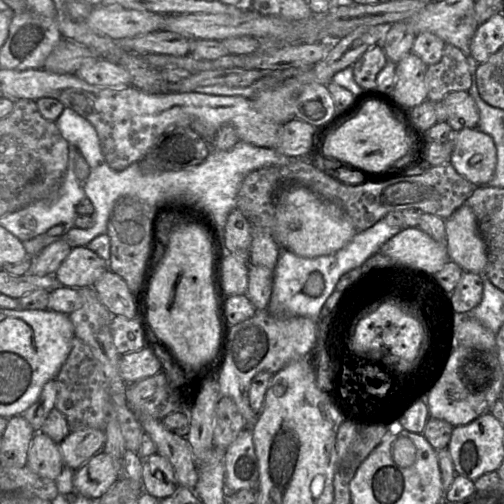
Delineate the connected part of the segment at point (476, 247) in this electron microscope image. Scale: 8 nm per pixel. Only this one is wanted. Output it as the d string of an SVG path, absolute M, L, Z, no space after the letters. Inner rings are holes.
M466 204L445 220L446 247L450 260L464 271L484 275L487 246L473 210Z

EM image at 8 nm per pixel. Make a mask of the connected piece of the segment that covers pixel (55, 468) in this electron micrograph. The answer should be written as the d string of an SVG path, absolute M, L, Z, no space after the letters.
M37 432L28 449L26 466L35 474L55 481L64 467L58 444Z

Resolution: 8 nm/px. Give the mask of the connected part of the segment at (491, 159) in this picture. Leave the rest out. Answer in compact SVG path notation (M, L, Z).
M478 128L455 132L450 163L474 185L487 185L493 179L497 165L494 140Z

